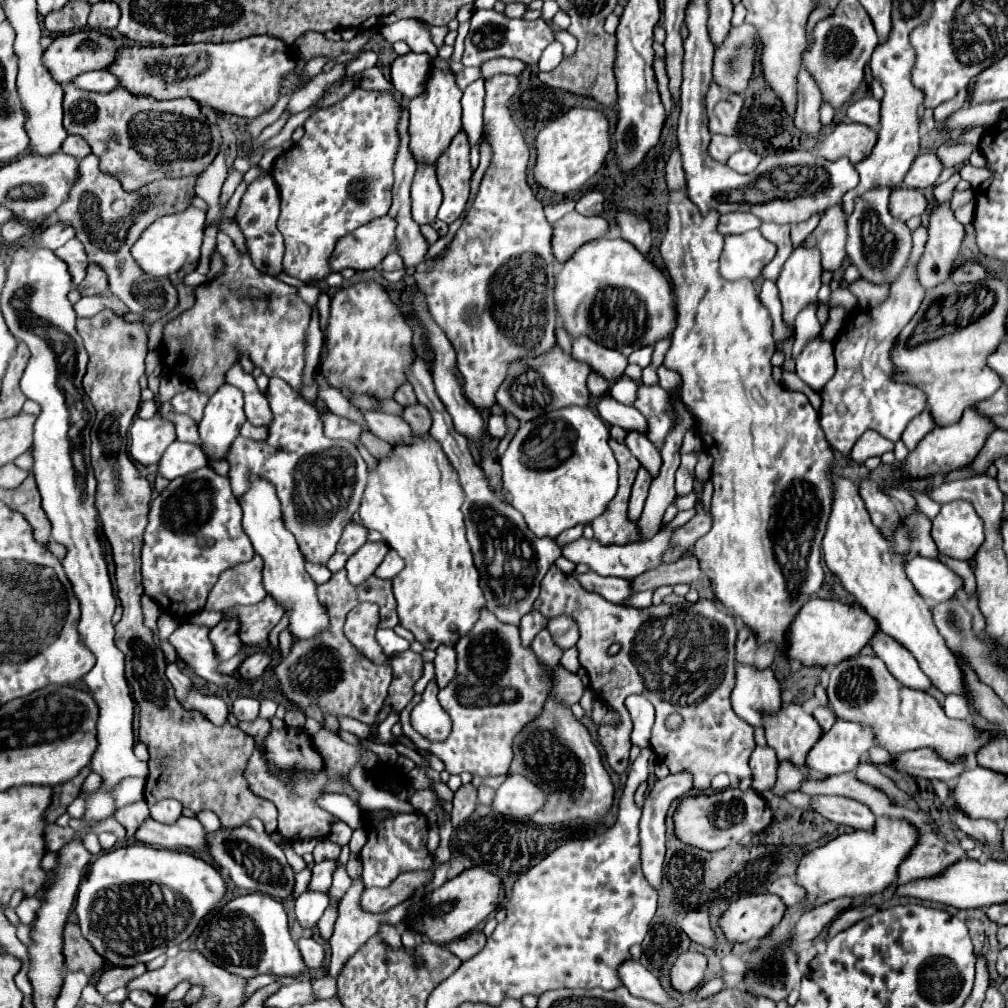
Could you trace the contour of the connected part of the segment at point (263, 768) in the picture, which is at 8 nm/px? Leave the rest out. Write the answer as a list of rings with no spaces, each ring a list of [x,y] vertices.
[[[260,719],[258,721],[250,721],[250,723],[238,723],[238,727],[252,735],[254,741],[256,741],[256,749],[250,757],[250,763],[248,763],[248,769],[246,769],[246,779],[250,783],[250,789],[272,801],[278,809],[278,833],[288,839],[288,841],[298,841],[298,839],[322,839],[330,833],[330,825],[336,821],[334,815],[330,815],[328,811],[320,809],[316,799],[324,795],[324,785],[326,785],[326,773],[324,771],[314,771],[314,773],[278,773],[278,775],[272,775],[270,773],[270,765],[268,765],[268,759],[264,755],[264,739],[268,737],[268,733],[272,731],[272,725],[270,721],[266,719]]]

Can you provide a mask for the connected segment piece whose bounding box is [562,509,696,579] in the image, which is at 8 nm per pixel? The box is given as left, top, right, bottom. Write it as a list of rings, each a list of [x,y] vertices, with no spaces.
[[[694,509],[680,511],[680,513],[674,517],[674,521],[672,521],[666,529],[662,529],[660,533],[656,533],[652,539],[646,539],[646,541],[640,541],[640,543],[610,545],[610,547],[604,547],[604,545],[596,543],[594,539],[588,541],[588,539],[580,537],[578,541],[572,541],[572,543],[564,545],[564,547],[562,547],[562,555],[564,555],[568,561],[572,561],[574,565],[578,565],[578,563],[588,565],[590,571],[594,571],[594,573],[598,573],[598,575],[616,575],[616,577],[628,577],[628,579],[634,579],[634,577],[638,577],[640,573],[644,573],[644,571],[648,571],[648,569],[654,569],[654,567],[662,565],[662,553],[664,553],[664,549],[666,549],[664,543],[668,541],[672,529],[676,529],[676,527],[684,525],[686,521],[690,521],[690,519],[694,517],[694,513],[696,513]]]

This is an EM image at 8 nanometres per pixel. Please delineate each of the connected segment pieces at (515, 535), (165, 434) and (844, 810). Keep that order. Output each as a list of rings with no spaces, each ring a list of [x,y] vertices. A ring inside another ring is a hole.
[[[416,357],[414,365],[408,369],[408,381],[414,387],[414,393],[422,405],[426,405],[432,413],[432,429],[430,435],[440,443],[444,455],[448,457],[450,465],[456,469],[466,501],[462,505],[466,529],[468,529],[468,543],[474,555],[476,569],[480,571],[480,585],[486,593],[488,611],[492,611],[500,621],[520,625],[520,619],[532,611],[532,605],[540,591],[540,581],[544,579],[548,567],[560,557],[560,547],[550,537],[536,537],[510,503],[496,501],[496,495],[490,491],[488,481],[482,469],[476,465],[468,441],[456,433],[452,425],[452,417],[448,415],[446,407],[438,399],[432,383],[432,375],[428,365],[422,357]]]
[[[136,417],[130,427],[130,455],[140,465],[158,463],[166,447],[176,439],[176,429],[170,421],[160,417],[140,419]]]
[[[814,795],[812,809],[838,825],[848,825],[854,829],[872,831],[874,823],[876,823],[876,817],[868,805],[854,801],[854,799],[848,799],[848,797]]]

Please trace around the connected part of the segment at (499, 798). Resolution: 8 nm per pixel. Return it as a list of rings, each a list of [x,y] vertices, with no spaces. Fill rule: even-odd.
[[[508,775],[492,801],[492,809],[504,817],[530,817],[540,805],[544,805],[544,793],[520,775]]]

